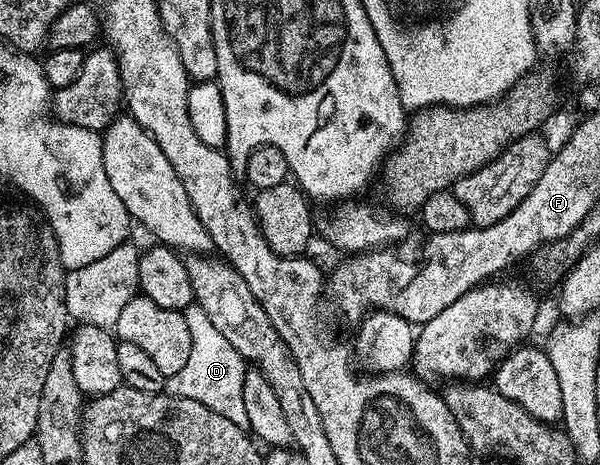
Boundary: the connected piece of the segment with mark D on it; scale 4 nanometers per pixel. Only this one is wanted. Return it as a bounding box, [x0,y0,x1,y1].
[166,302,247,429]

